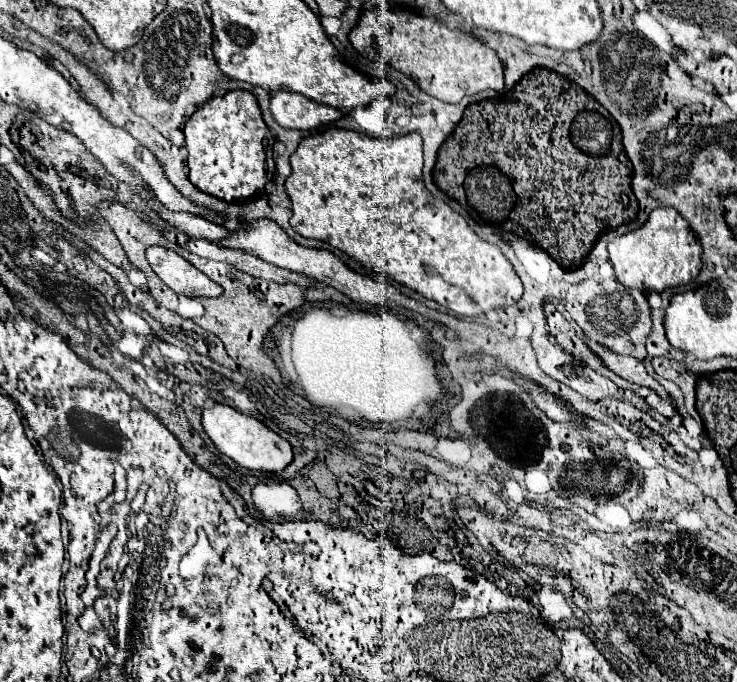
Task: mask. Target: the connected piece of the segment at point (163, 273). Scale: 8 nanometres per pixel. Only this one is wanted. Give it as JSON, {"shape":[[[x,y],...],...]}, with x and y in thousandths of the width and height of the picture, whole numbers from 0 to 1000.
{"shape":[[[205,361],[199,364],[199,381],[208,399],[240,431],[262,431],[262,434],[300,434],[303,422],[292,416],[284,405],[246,378],[240,370]]]}

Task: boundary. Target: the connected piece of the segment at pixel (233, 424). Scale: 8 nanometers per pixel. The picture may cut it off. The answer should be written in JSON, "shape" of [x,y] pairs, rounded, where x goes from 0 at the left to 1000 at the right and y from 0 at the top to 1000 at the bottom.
{"shape":[[[292,589],[289,595],[275,601],[275,625],[289,651],[297,663],[316,672],[324,683],[341,686],[341,689],[357,689],[357,692],[379,692],[398,674],[398,660],[389,645],[384,645],[379,636],[365,630],[357,619],[351,619],[343,610],[327,607],[319,598]]]}

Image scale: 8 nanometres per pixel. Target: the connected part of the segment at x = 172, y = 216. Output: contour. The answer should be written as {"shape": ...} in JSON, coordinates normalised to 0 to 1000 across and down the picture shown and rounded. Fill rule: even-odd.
{"shape":[[[208,296],[208,305],[216,311],[216,317],[224,326],[229,326],[240,337],[248,337],[251,343],[256,343],[262,349],[278,349],[278,352],[289,355],[289,352],[300,352],[311,343],[308,334],[289,328],[278,320],[270,320],[270,317],[262,317],[262,314],[254,314],[254,311],[227,311],[224,305],[218,305],[216,296]]]}

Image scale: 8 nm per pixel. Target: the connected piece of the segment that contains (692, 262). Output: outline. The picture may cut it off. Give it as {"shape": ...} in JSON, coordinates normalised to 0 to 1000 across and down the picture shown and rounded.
{"shape":[[[902,302],[889,305],[870,334],[826,355],[824,370],[837,411],[851,422],[867,422],[875,428],[900,428],[902,422],[932,416],[943,411],[951,396],[948,349],[916,305]]]}

